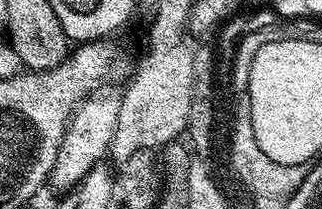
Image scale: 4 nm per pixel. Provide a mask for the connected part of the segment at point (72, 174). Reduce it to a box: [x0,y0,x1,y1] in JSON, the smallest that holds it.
[49,87,121,191]

